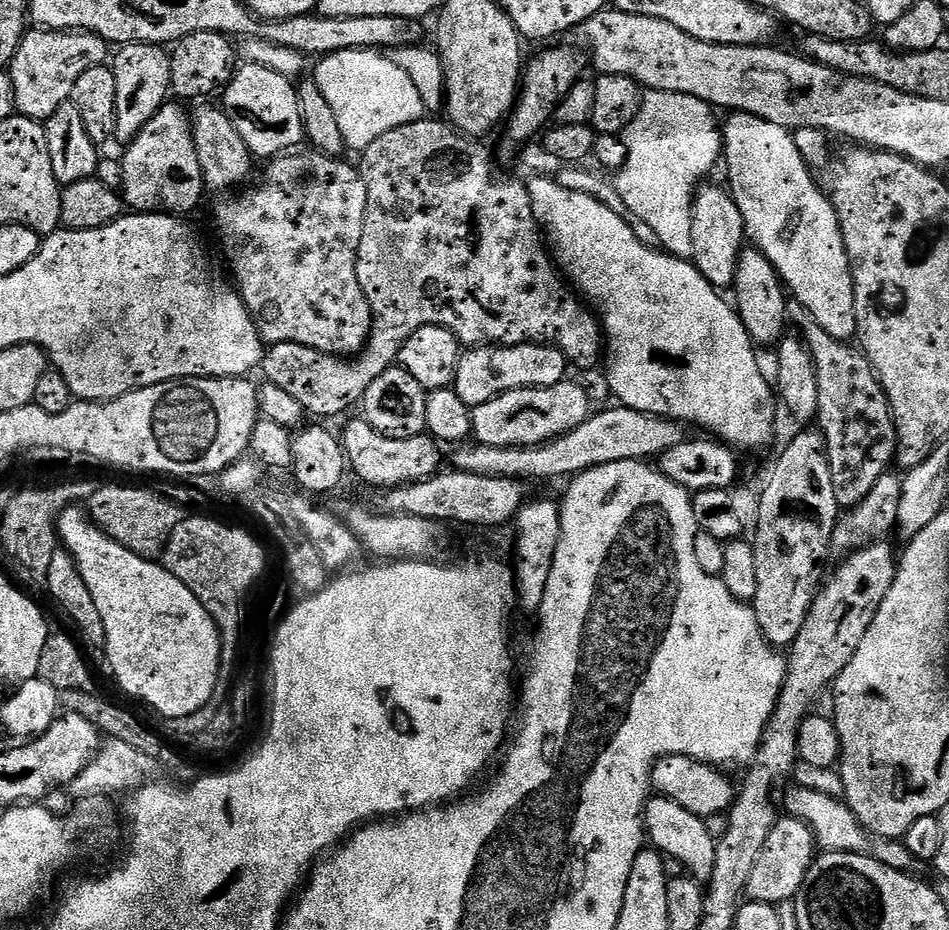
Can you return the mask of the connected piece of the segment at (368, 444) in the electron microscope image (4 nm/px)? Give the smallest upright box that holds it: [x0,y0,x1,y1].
[342,418,441,490]

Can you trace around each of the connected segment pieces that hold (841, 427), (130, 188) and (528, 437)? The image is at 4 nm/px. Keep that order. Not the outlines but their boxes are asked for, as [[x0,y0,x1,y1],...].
[[802,323,896,510],[122,103,206,214],[471,378,590,448]]

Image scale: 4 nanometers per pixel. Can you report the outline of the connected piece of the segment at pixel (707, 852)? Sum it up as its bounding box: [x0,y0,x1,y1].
[644,795,717,882]

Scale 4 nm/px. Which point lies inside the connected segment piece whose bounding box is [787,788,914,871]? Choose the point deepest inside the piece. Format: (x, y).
(835, 828)

